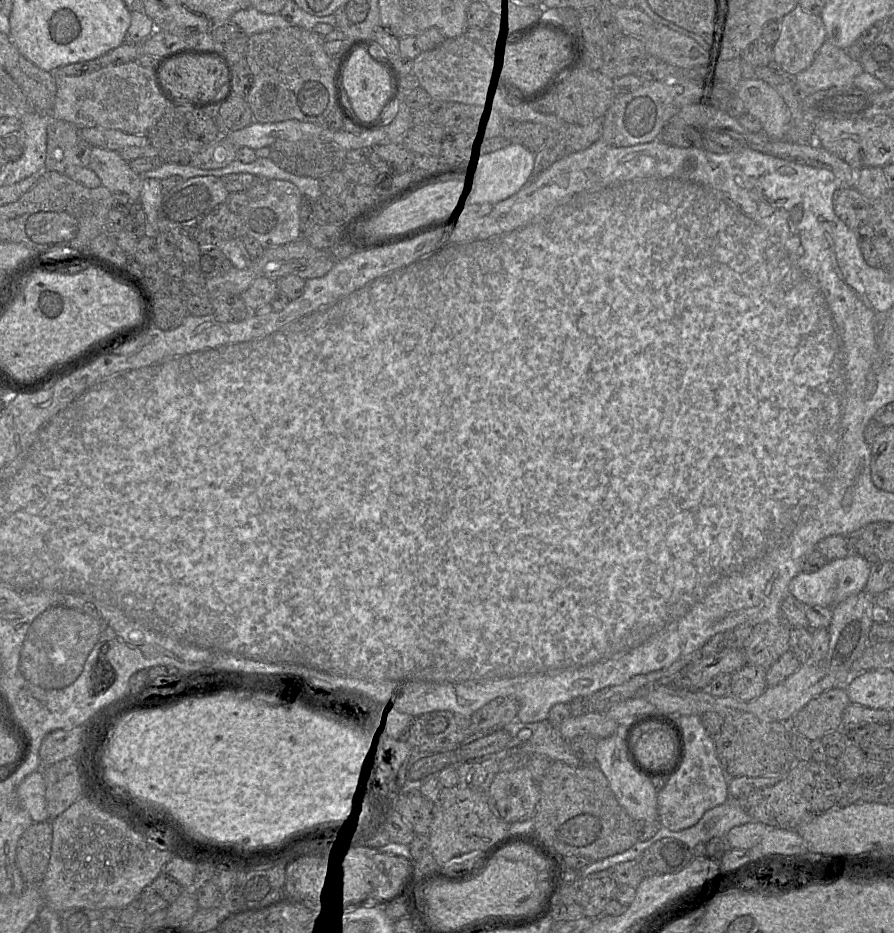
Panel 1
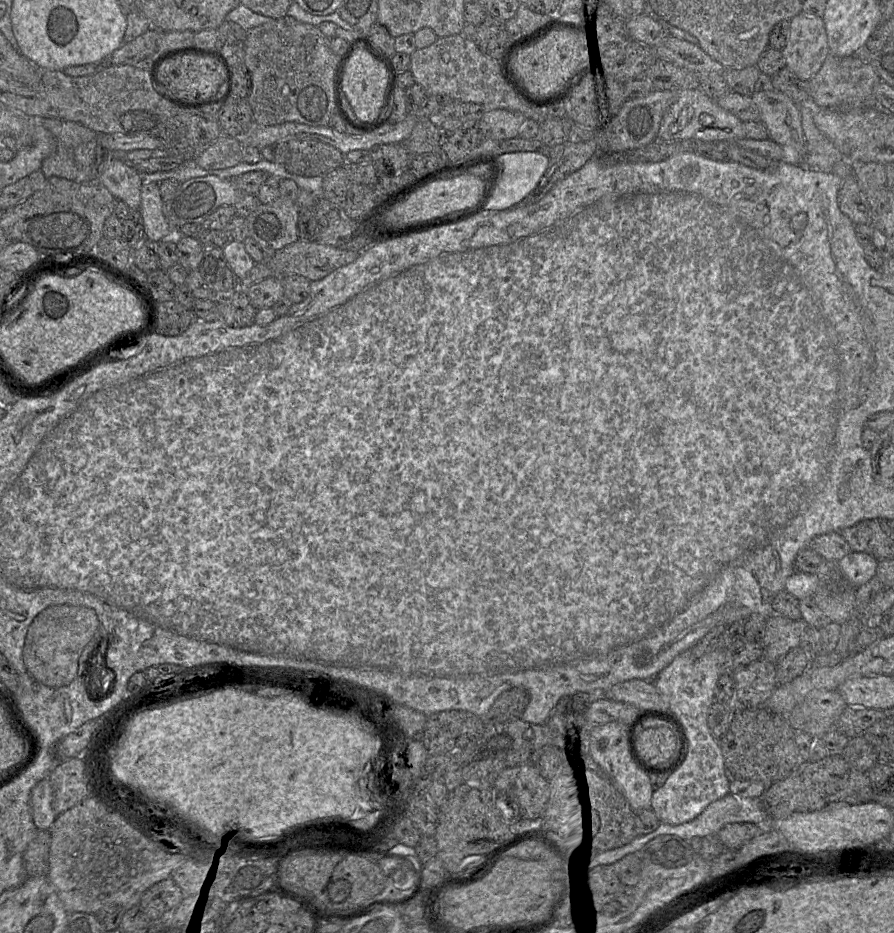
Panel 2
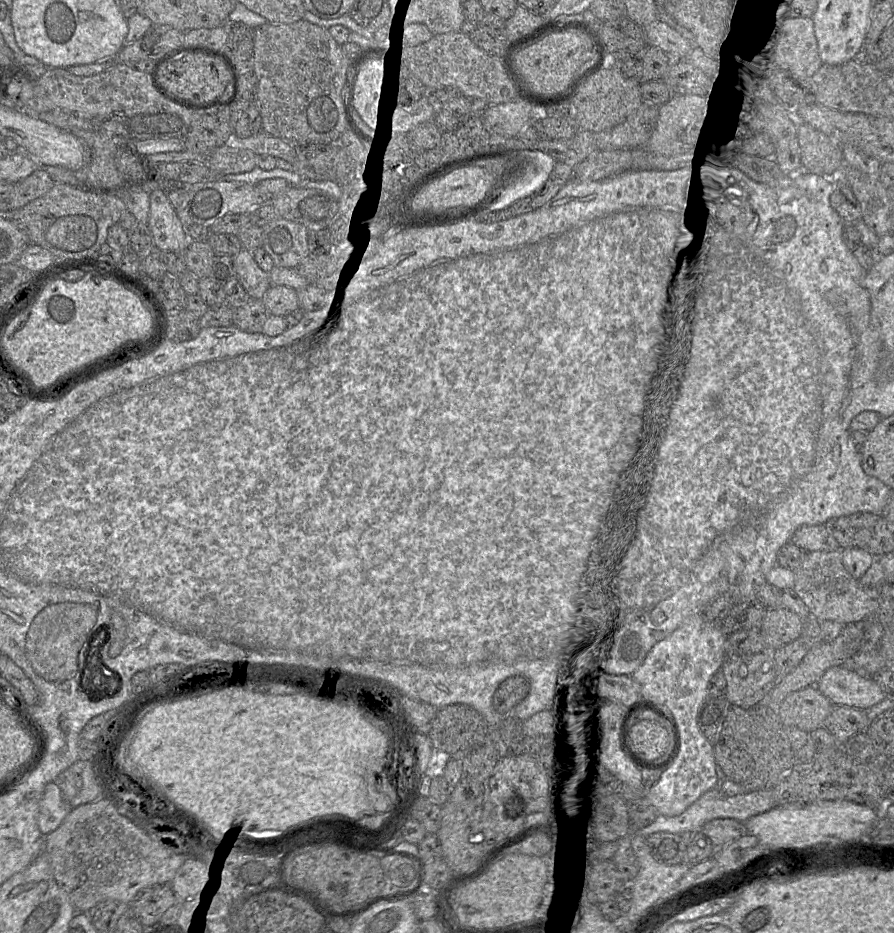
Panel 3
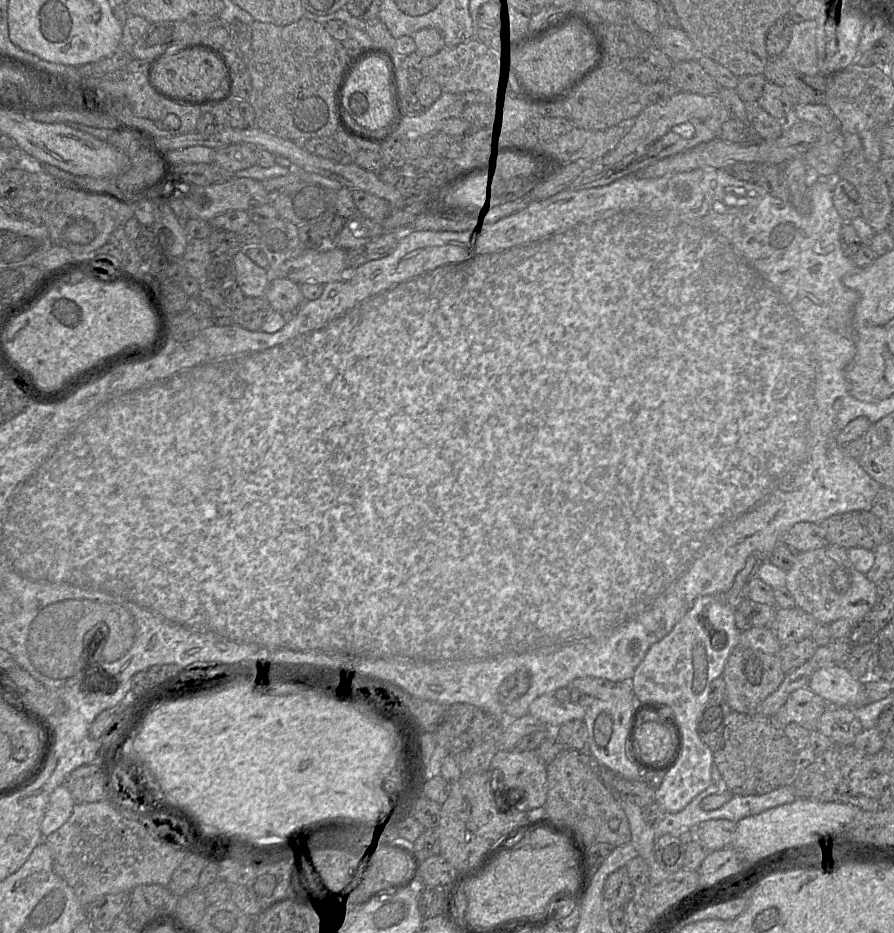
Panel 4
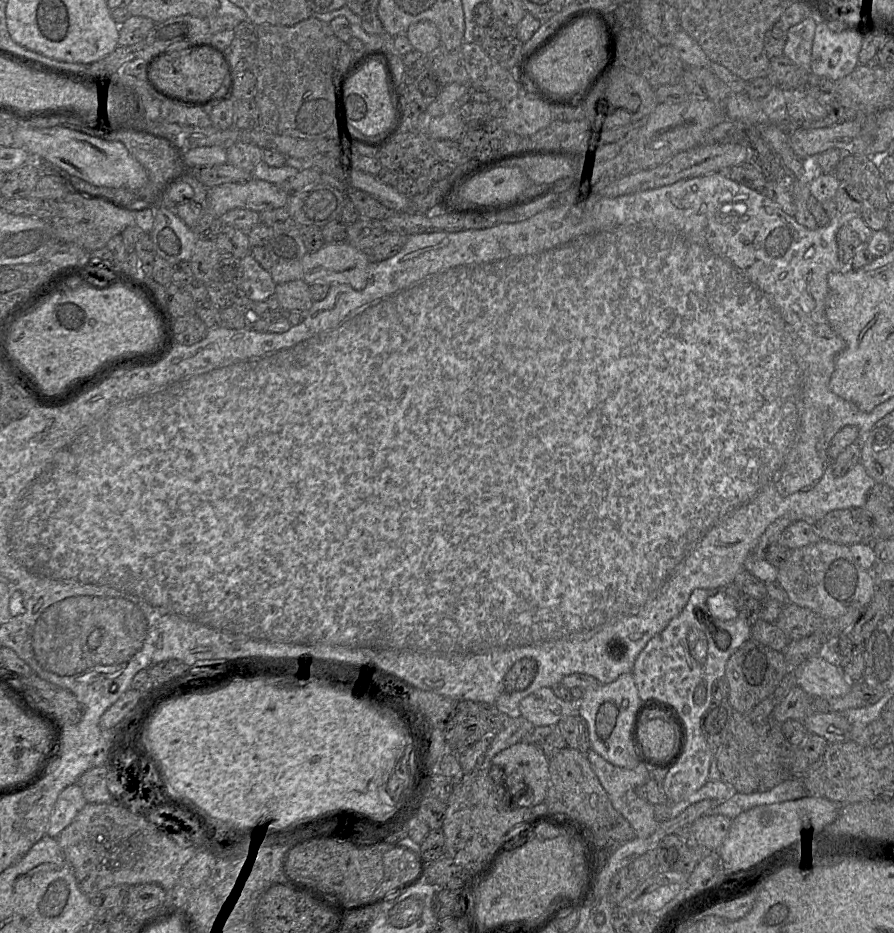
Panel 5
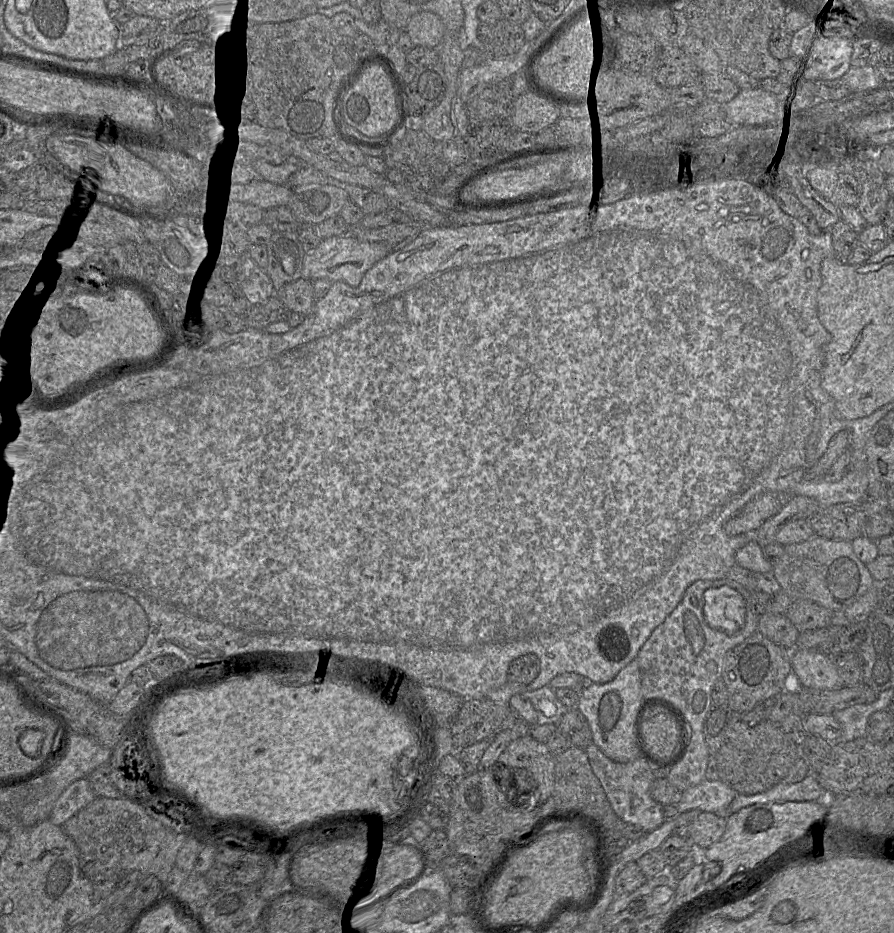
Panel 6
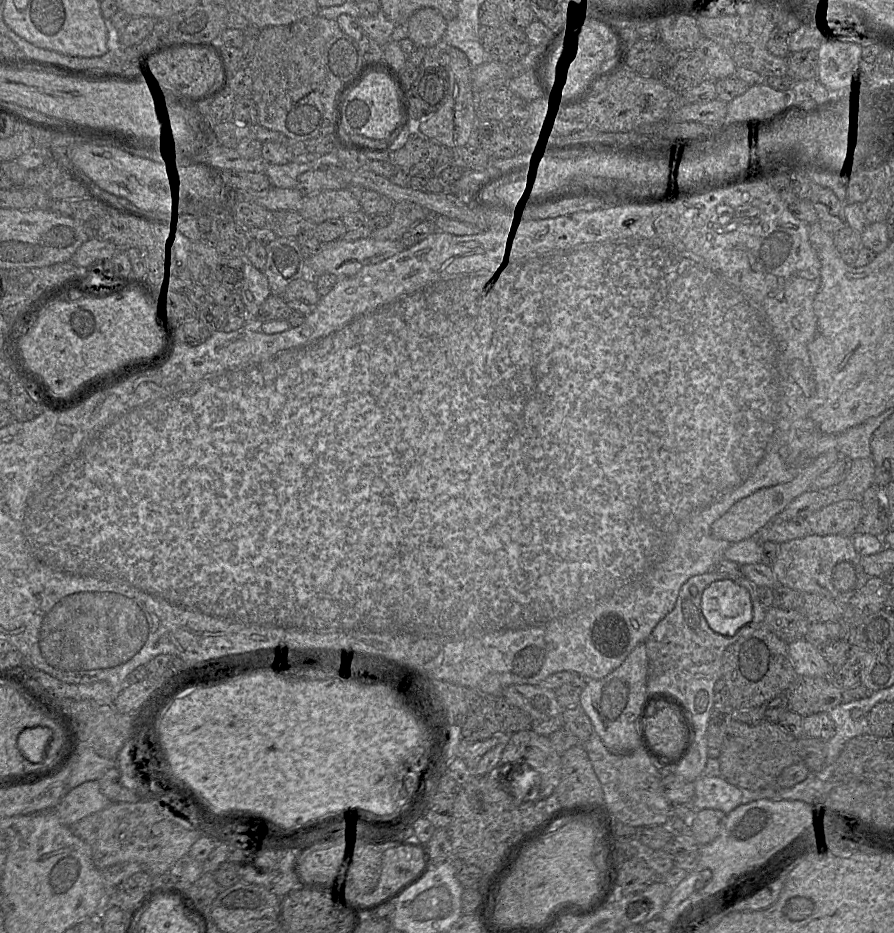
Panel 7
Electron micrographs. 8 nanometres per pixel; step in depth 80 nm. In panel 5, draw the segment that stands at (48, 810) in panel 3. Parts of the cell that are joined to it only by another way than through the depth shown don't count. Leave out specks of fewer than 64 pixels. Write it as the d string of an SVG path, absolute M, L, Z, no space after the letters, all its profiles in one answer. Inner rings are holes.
M74 783L66 787L58 796L50 817L47 835L53 838L71 824L77 814L86 806L87 801L81 787Z

